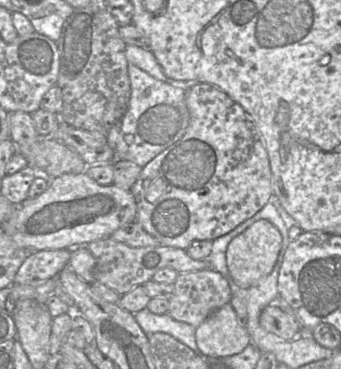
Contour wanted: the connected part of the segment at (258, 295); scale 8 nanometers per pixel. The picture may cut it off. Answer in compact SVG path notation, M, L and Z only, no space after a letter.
M278 265L273 271L260 279L249 288L239 287L233 278L226 278L233 296L240 298L245 304L248 312L246 328L251 342L257 346L257 341L262 339L266 333L260 325L259 319L263 309L272 304L278 297Z

